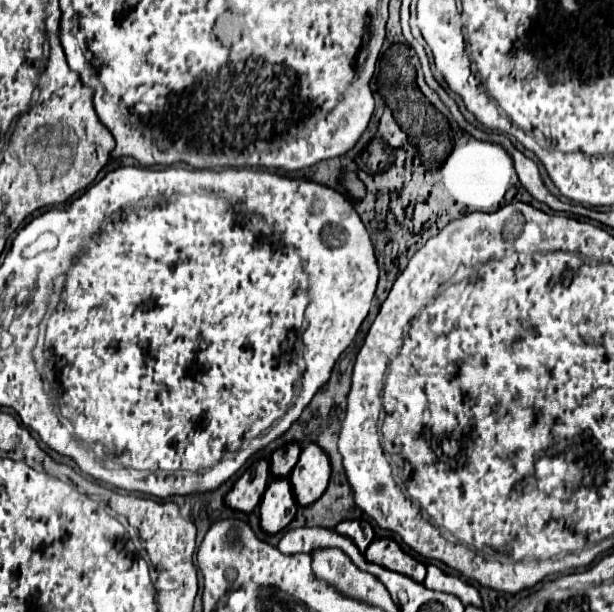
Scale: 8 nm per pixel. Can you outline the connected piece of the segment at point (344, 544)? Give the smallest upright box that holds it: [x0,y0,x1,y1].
[278,528,366,572]

